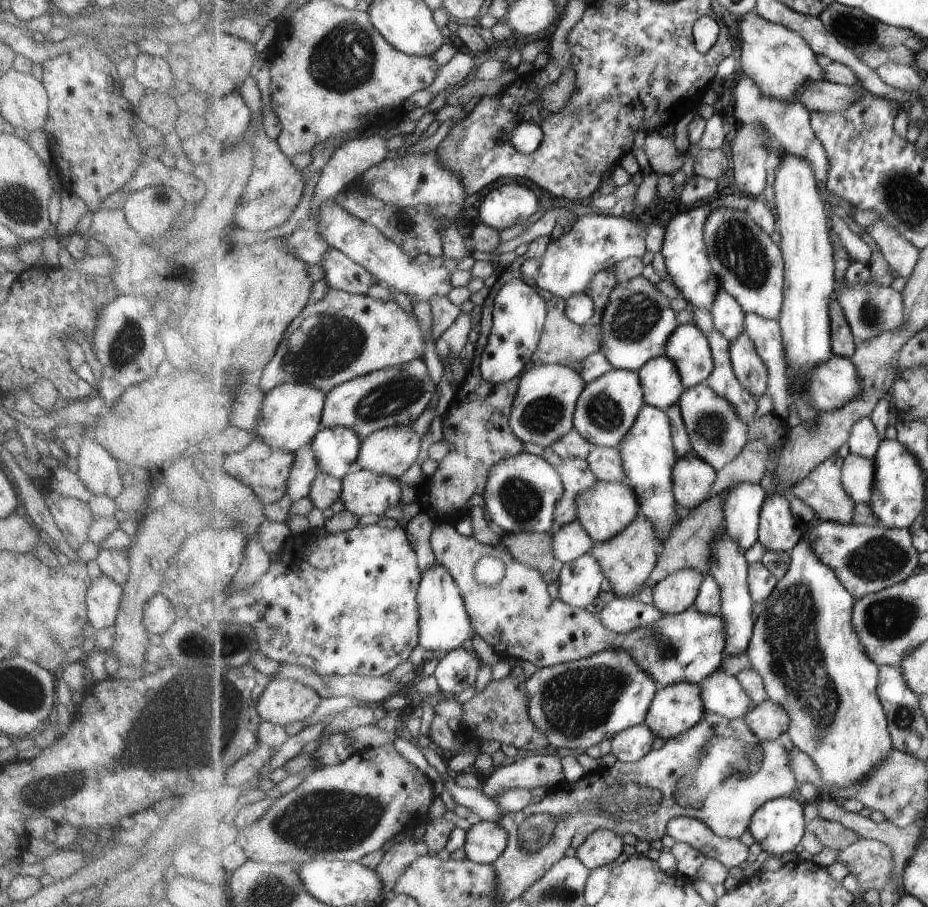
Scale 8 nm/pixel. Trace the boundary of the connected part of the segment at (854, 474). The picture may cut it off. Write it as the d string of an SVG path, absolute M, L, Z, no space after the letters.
M850 453L844 458L843 486L856 503L869 504L876 482L876 462Z

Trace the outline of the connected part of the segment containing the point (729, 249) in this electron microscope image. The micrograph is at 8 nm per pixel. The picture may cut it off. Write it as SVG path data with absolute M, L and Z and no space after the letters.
M721 207L709 215L705 240L712 270L726 290L747 312L777 319L784 305L785 263L781 247L769 232L763 230L747 212L733 207Z

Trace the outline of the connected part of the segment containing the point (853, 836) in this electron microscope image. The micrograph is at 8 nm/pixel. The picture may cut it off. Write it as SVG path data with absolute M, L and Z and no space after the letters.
M821 817L808 822L806 827L820 840L824 847L836 851L845 850L862 839L856 830L846 827L842 822L828 821Z

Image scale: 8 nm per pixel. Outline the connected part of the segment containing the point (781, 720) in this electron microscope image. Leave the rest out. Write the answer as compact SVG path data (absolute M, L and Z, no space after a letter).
M767 699L747 716L751 730L764 741L778 741L779 735L788 732L792 718L785 707Z

